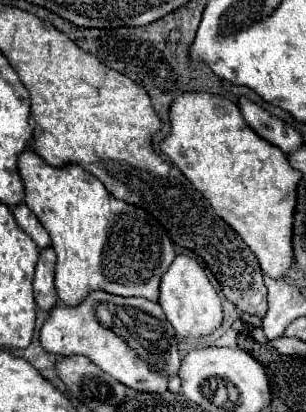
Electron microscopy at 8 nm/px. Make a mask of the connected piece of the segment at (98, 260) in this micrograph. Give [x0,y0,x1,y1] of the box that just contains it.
[19,151,175,305]

